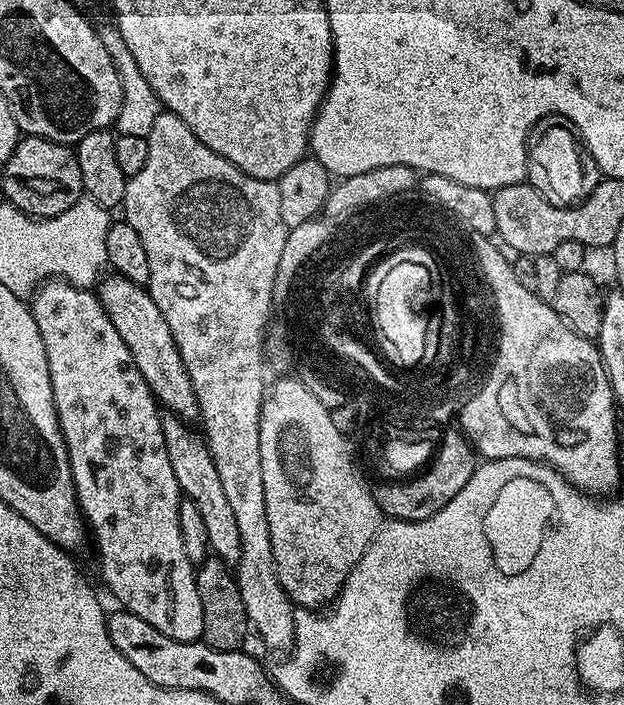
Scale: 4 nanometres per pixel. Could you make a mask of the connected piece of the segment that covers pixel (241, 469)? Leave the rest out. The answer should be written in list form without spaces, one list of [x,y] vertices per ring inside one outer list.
[[[162,110],[158,118],[154,118],[154,126],[150,126],[147,137],[150,151],[146,166],[128,177],[122,216],[134,226],[138,238],[142,238],[142,250],[146,250],[146,262],[150,262],[148,295],[154,298],[154,306],[162,310],[162,318],[166,318],[166,326],[170,326],[170,334],[174,334],[178,354],[182,354],[186,374],[190,374],[190,386],[194,386],[194,398],[198,398],[198,420],[204,423],[202,435],[214,458],[222,491],[230,501],[238,534],[242,537],[242,558],[234,575],[249,625],[255,635],[257,632],[264,639],[266,647],[284,654],[294,645],[294,605],[278,578],[274,546],[270,546],[266,489],[262,487],[260,411],[266,395],[264,343],[266,327],[273,315],[272,289],[280,270],[278,262],[283,258],[282,246],[286,246],[290,229],[282,222],[276,183],[247,176],[238,166],[222,158],[222,154],[214,154],[182,118]]]

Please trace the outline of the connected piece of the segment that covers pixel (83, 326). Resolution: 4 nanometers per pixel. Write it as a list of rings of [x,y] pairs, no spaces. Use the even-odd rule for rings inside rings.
[[[48,280],[31,293],[30,307],[34,314],[34,322],[38,322],[42,342],[46,346],[50,386],[54,390],[54,406],[70,458],[70,470],[76,487],[76,503],[80,505],[80,513],[84,516],[90,529],[90,536],[94,544],[96,540],[96,552],[100,555],[101,578],[108,583],[109,590],[124,603],[121,605],[127,611],[138,614],[138,618],[142,618],[142,622],[150,622],[150,626],[154,626],[154,630],[187,644],[199,641],[204,634],[202,630],[202,602],[198,598],[194,566],[190,562],[190,558],[186,558],[186,553],[182,551],[182,530],[178,530],[178,506],[182,499],[182,493],[178,486],[178,478],[174,478],[174,469],[170,466],[170,458],[166,454],[164,420],[156,397],[152,395],[146,378],[142,378],[142,374],[134,366],[134,358],[130,354],[130,350],[126,350],[126,342],[122,342],[118,330],[114,330],[114,322],[110,322],[99,295],[95,291],[76,288],[64,280]]]

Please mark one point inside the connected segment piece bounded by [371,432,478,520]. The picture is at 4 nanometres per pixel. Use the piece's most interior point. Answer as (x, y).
(457, 463)

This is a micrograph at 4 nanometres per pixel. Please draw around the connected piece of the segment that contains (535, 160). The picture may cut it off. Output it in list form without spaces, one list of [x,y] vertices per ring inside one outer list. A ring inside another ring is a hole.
[[[546,116],[530,129],[526,137],[526,180],[540,191],[546,202],[559,208],[572,208],[582,203],[601,179],[600,169],[586,158],[579,135],[567,123]]]

